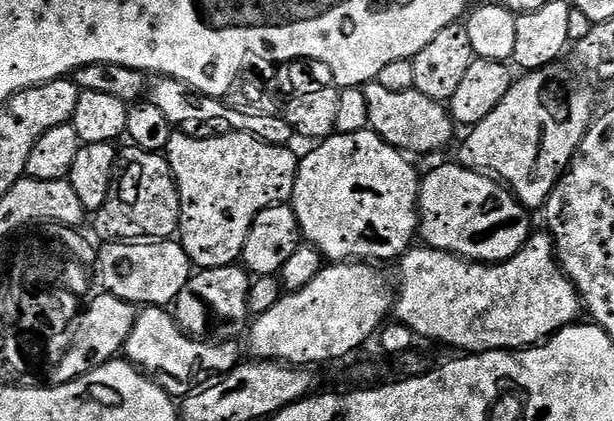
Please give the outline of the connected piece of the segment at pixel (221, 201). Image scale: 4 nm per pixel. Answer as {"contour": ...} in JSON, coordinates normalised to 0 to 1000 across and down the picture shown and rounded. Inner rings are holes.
{"contour":[[[296,311],[280,314],[269,371],[292,456],[288,570],[319,641],[384,627],[396,608],[401,563],[420,506],[441,487],[472,480],[489,387],[477,356],[464,344],[440,344],[404,316],[313,321]]]}

